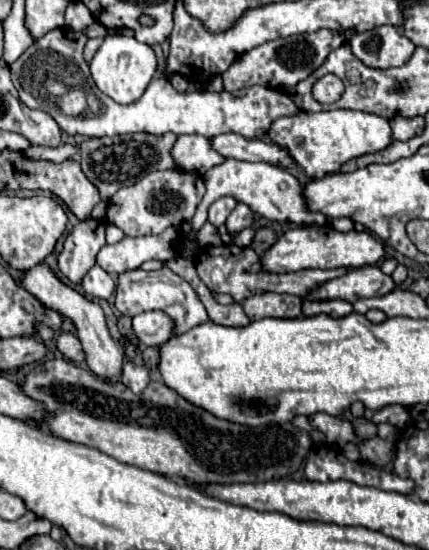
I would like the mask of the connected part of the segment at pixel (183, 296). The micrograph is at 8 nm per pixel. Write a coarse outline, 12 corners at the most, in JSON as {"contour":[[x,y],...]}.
{"contour":[[128,270],[118,276],[116,310],[162,310],[172,338],[208,322],[180,276]]}

